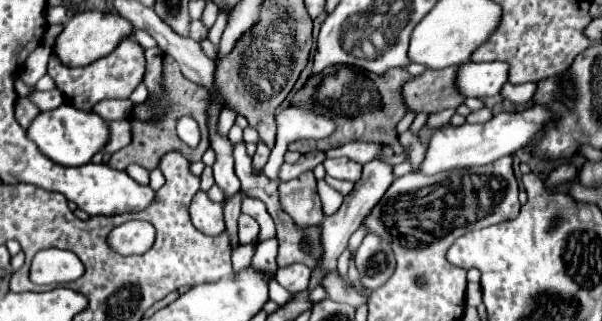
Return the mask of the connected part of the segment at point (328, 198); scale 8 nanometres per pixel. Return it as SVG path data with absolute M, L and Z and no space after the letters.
M319 181L319 195L323 201L323 211L325 215L331 215L337 211L337 207L343 203L343 195L335 189L331 189L325 181Z

